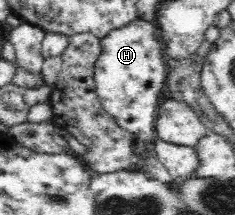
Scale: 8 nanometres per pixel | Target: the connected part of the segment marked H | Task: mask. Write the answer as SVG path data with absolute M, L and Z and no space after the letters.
M140 17L124 27L110 31L106 37L101 38L103 49L94 67L96 92L104 109L117 120L119 127L150 146L156 140L158 99L167 80L162 45L154 31L156 27L152 21Z

